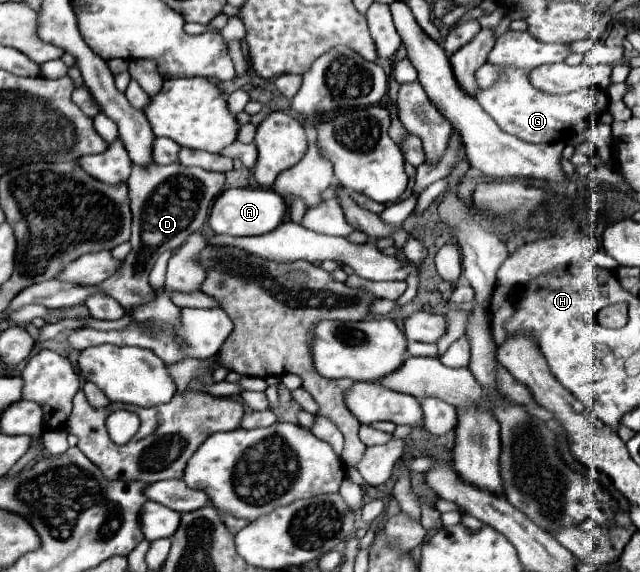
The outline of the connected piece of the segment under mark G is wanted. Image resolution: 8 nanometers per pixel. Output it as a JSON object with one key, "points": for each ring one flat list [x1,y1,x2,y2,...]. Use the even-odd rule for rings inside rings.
{"points":[[506,32,496,40,496,46,492,48,488,62,506,66,506,72,502,72,500,80,486,90,478,92,478,104,494,118,494,122,512,136,518,136,524,142,542,144,542,142,558,142,566,138,572,138,576,134,586,132,592,114,598,118,600,112,608,106,606,92,592,92,592,90,576,90,572,94,546,94,530,86,528,74,534,66,540,64,552,64,552,62,564,62,564,58,570,54,570,48,566,44,544,44,536,42,534,36,528,32]]}

